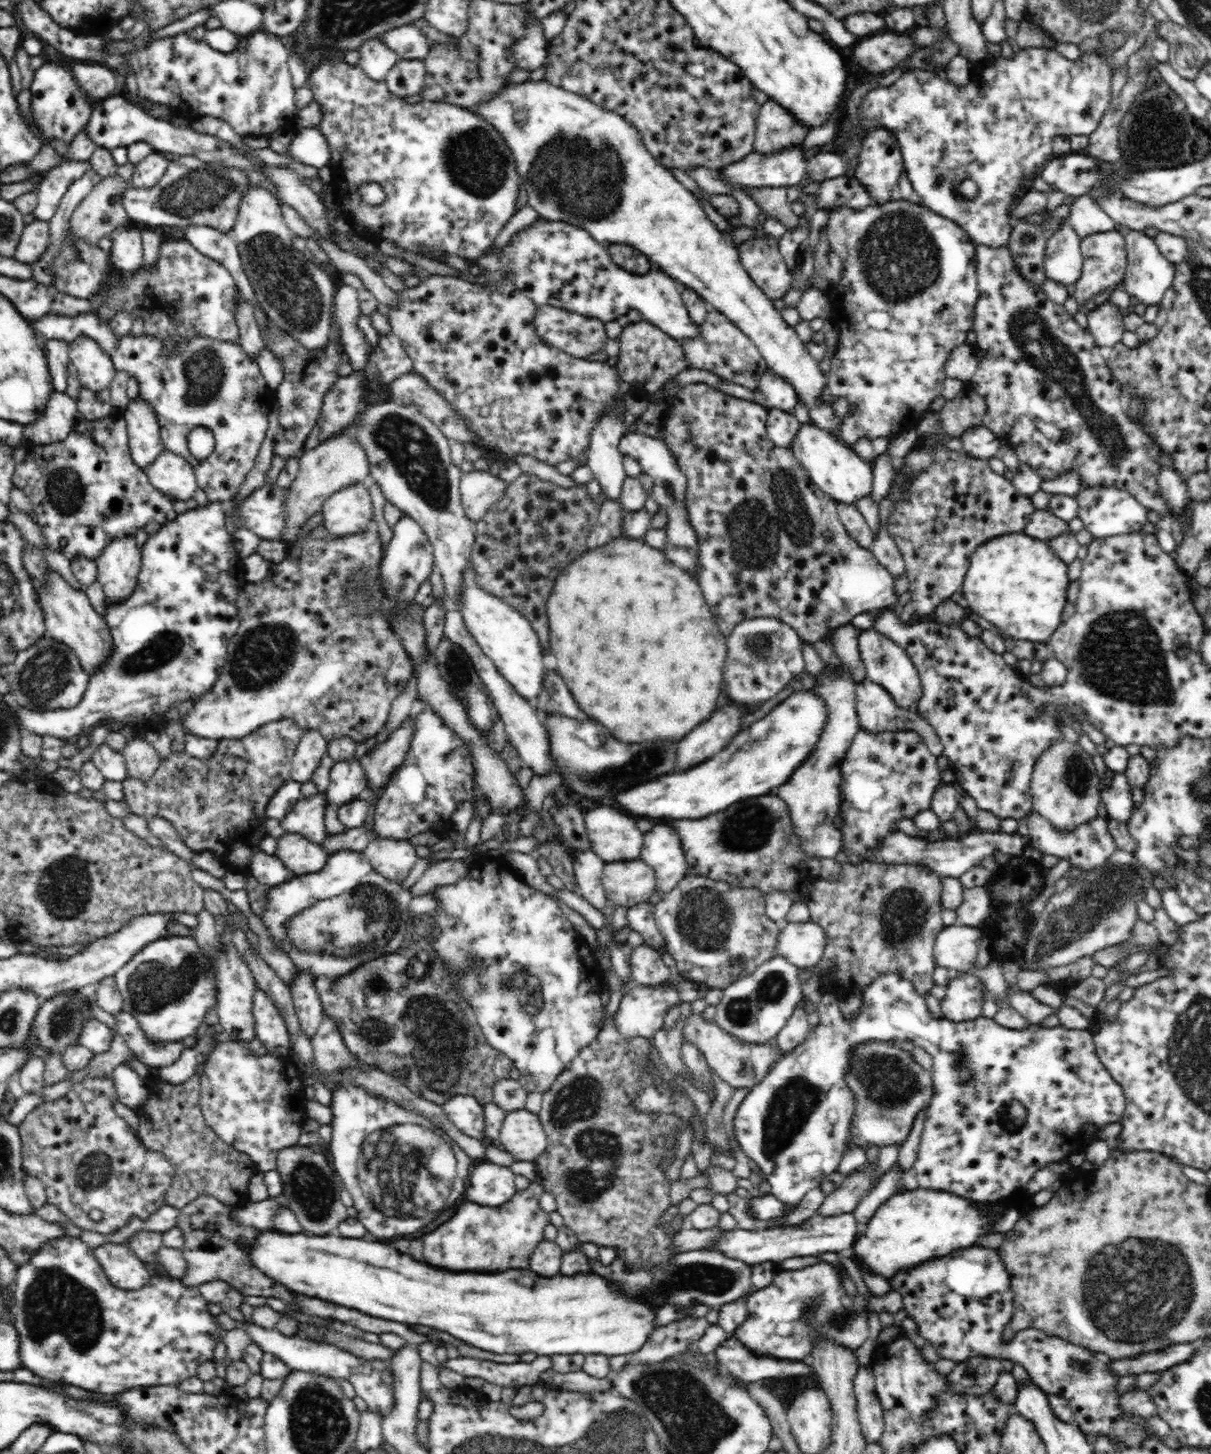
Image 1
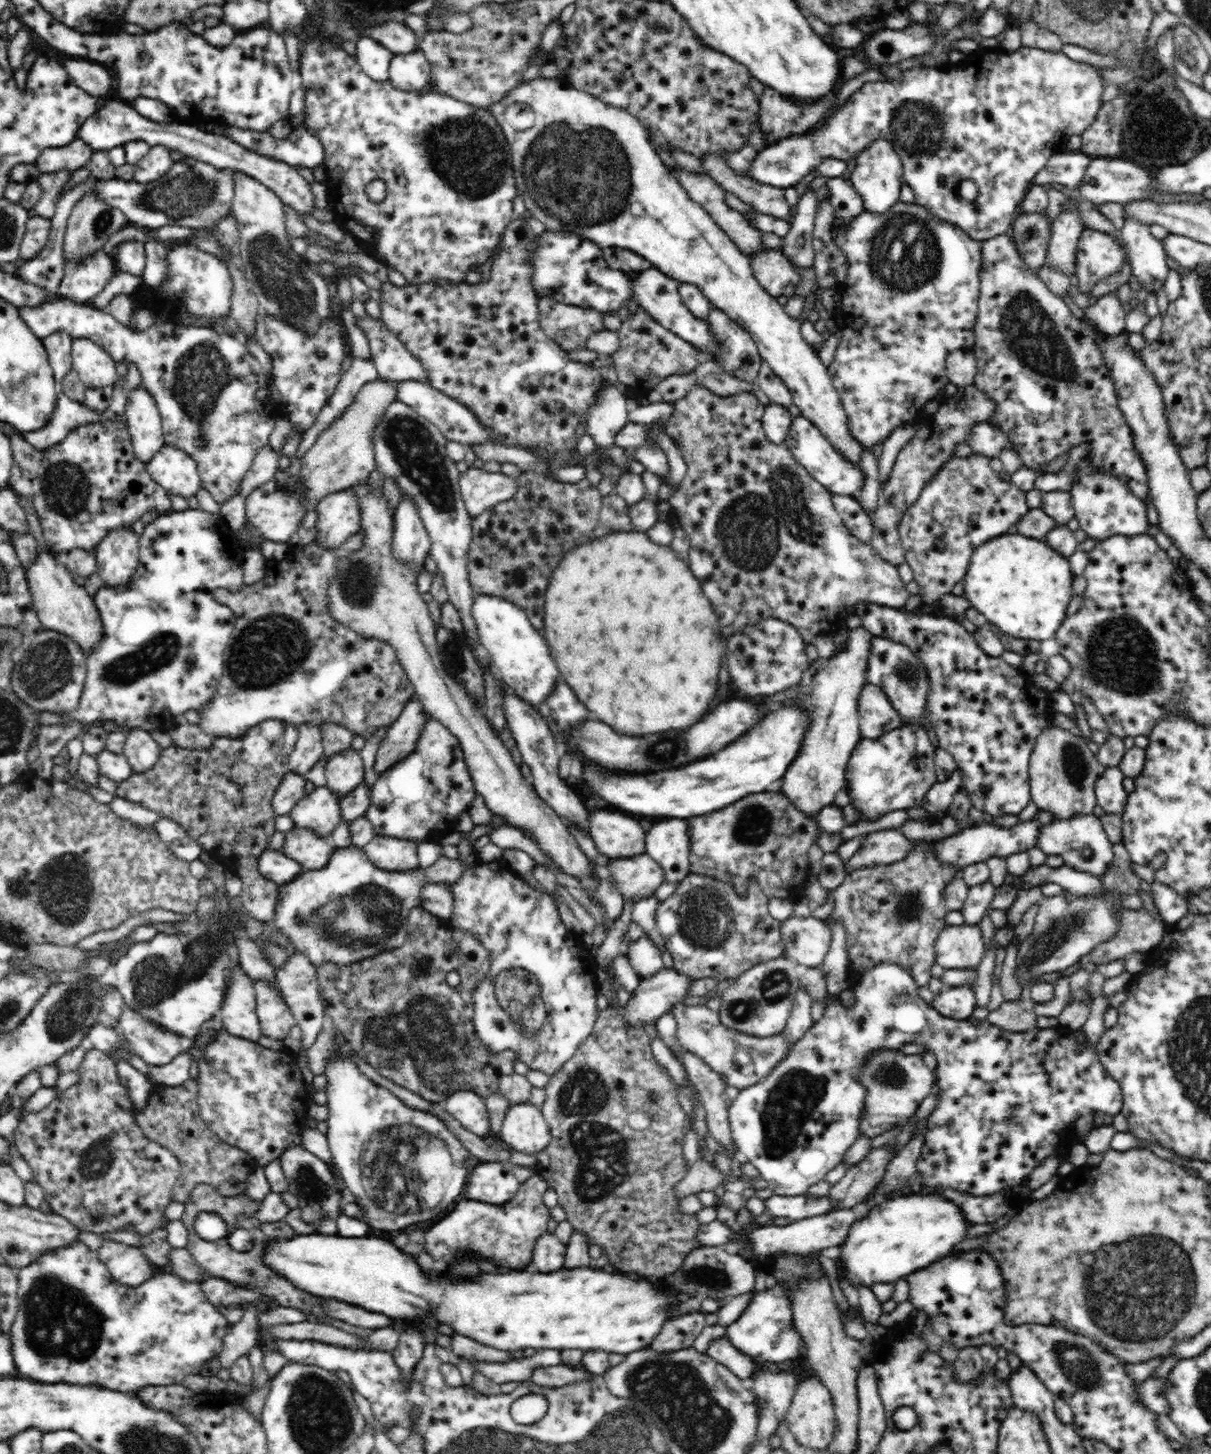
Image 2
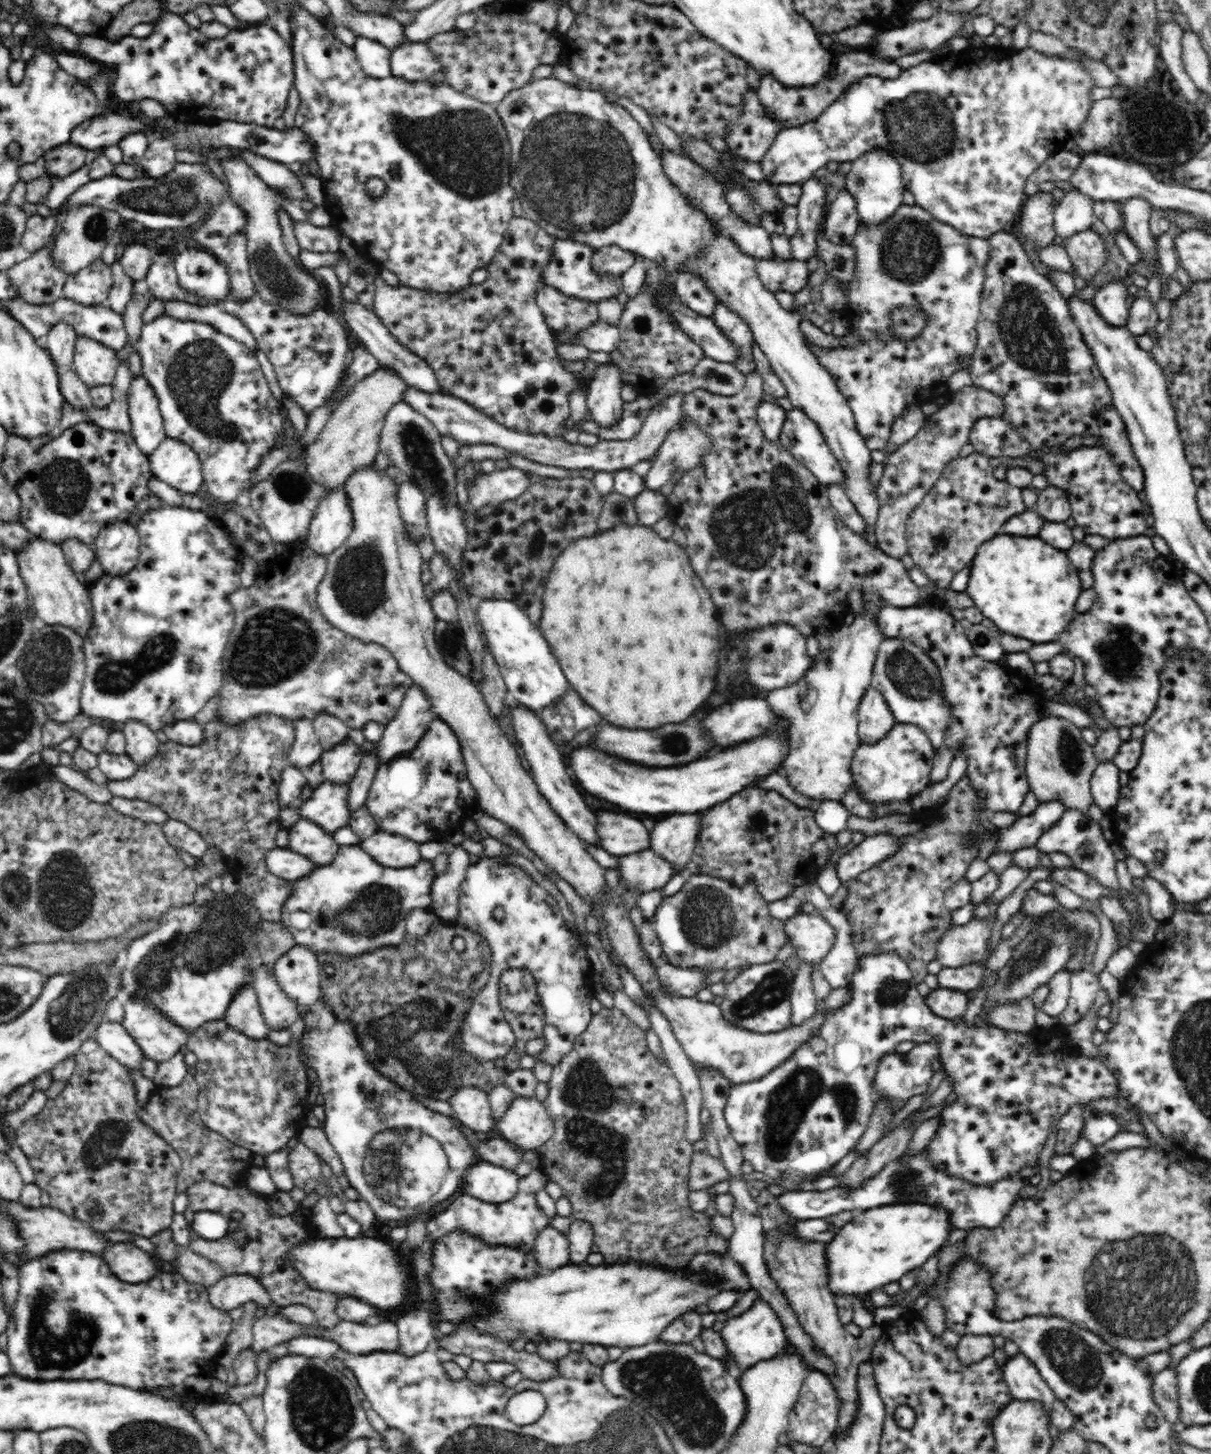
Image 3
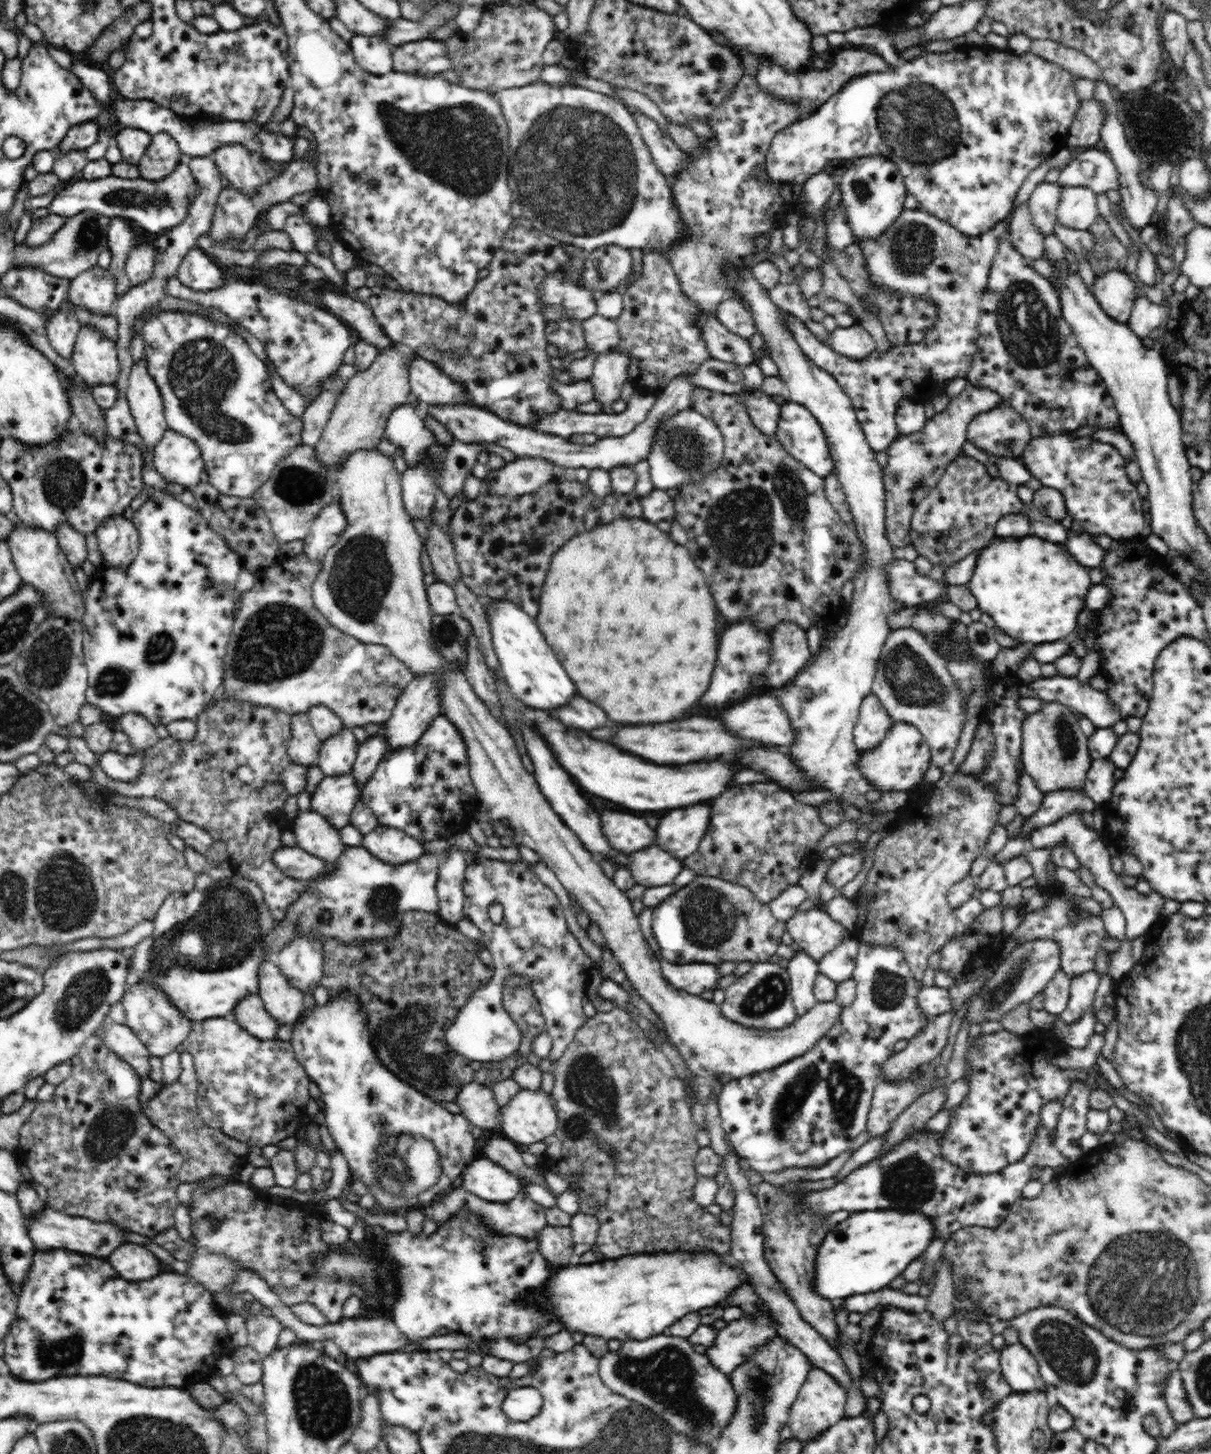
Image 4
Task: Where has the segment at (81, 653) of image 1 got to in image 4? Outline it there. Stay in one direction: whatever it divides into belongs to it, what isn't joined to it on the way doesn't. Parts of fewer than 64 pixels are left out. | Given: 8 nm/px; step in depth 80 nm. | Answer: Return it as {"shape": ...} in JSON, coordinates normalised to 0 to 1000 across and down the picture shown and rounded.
{"shape":[[[12,357],[12,365],[6,374],[19,401],[26,402],[31,408],[35,408],[36,413],[45,415],[38,415],[40,424],[68,428],[70,422],[70,407],[67,407],[61,395],[62,392],[50,378],[46,367],[35,364],[25,364]]]}

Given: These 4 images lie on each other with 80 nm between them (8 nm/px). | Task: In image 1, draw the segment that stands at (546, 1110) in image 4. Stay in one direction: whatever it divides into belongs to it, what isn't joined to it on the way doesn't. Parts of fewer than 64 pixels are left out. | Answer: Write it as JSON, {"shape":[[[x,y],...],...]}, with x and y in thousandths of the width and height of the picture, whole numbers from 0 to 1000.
{"shape":[[[434,762],[423,763],[417,768],[412,781],[412,789],[419,792],[426,798],[434,798],[441,799],[442,796],[451,792],[453,782],[446,773],[445,767],[441,767]]]}

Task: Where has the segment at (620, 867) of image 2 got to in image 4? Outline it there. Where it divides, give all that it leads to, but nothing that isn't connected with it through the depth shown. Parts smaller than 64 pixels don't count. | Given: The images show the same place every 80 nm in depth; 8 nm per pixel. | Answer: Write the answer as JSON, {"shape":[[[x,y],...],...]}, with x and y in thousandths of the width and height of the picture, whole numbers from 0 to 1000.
{"shape":[[[543,580],[519,587],[518,597],[524,608],[533,611],[554,608],[565,597],[564,591],[557,590]]]}

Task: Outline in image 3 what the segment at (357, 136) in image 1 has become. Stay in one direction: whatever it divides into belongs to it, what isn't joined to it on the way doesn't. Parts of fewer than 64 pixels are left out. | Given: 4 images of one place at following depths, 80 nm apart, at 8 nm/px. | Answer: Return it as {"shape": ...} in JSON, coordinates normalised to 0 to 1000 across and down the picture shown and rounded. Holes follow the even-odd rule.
{"shape":[[[246,1],[241,3],[241,12],[239,13],[241,18],[242,28],[240,35],[243,41],[243,61],[246,63],[248,73],[244,77],[244,87],[249,89],[260,98],[261,110],[264,115],[264,121],[268,131],[268,142],[273,147],[273,155],[281,161],[289,164],[296,175],[314,184],[319,184],[329,191],[329,195],[334,197],[355,199],[363,202],[377,202],[380,199],[389,195],[388,189],[394,184],[401,184],[410,175],[417,164],[418,157],[424,150],[423,138],[425,136],[424,131],[421,127],[421,110],[422,99],[419,89],[411,79],[411,72],[398,71],[385,64],[373,61],[367,56],[357,58],[352,56],[345,57],[335,57],[329,53],[320,52],[317,54],[309,54],[303,52],[291,33],[282,30],[276,24],[271,16],[258,10]],[[306,122],[314,122],[319,127],[318,133],[314,136],[309,136],[304,132],[303,126]]]}

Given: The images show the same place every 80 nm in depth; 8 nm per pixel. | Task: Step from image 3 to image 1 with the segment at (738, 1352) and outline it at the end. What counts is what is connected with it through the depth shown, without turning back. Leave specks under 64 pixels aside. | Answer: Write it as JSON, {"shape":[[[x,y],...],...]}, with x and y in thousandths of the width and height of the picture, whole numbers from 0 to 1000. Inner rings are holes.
{"shape":[[[677,867],[660,873],[646,873],[642,876],[636,884],[620,889],[616,895],[618,905],[614,908],[614,911],[606,915],[604,919],[624,932],[633,932],[650,936],[668,936],[671,926],[677,922],[676,917],[678,917],[678,920],[685,920],[691,924],[699,926],[702,928],[708,928],[717,920],[717,904],[718,902],[728,904],[730,901],[732,901],[738,904],[745,901],[745,895],[745,891],[740,888],[735,888],[728,891],[718,889],[716,893],[710,889],[708,889],[706,891],[702,891],[695,884],[692,871],[682,867]],[[664,900],[670,901],[668,904],[664,903]]]}

